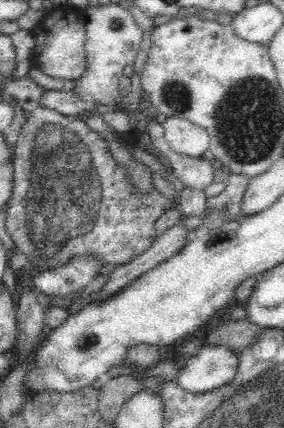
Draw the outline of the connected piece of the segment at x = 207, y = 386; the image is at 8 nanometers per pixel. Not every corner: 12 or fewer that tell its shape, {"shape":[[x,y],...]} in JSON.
{"shape":[[219,345],[187,357],[174,380],[191,393],[233,380],[237,357]]}

